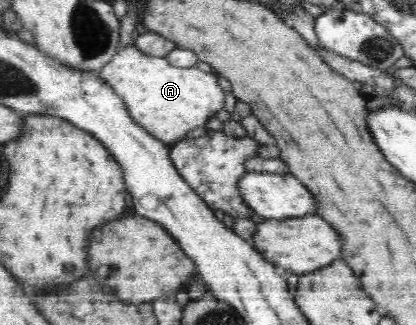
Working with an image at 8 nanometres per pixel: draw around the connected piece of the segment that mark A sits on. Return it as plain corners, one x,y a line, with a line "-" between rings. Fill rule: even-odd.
134,41
124,48
120,47
112,60
102,66
98,73
99,77
122,98
130,117
151,136
169,146
185,139
188,132
193,129
205,128
206,122
210,120
211,116
214,117
216,112
224,108
224,100
226,100
225,90
218,86
216,76
204,74
198,68
174,66
165,57
148,55
138,49

